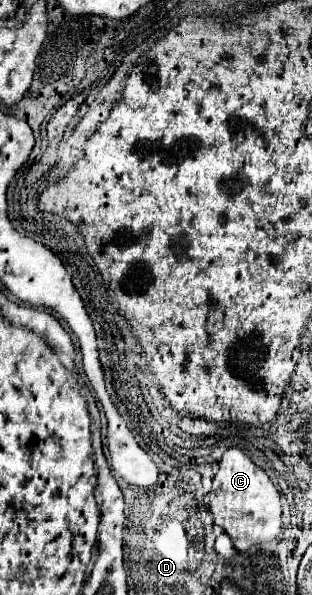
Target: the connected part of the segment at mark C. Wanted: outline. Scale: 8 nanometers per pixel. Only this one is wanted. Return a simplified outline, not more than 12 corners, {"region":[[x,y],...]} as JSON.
{"region":[[227,449],[205,507],[237,551],[281,533],[267,473]]}

